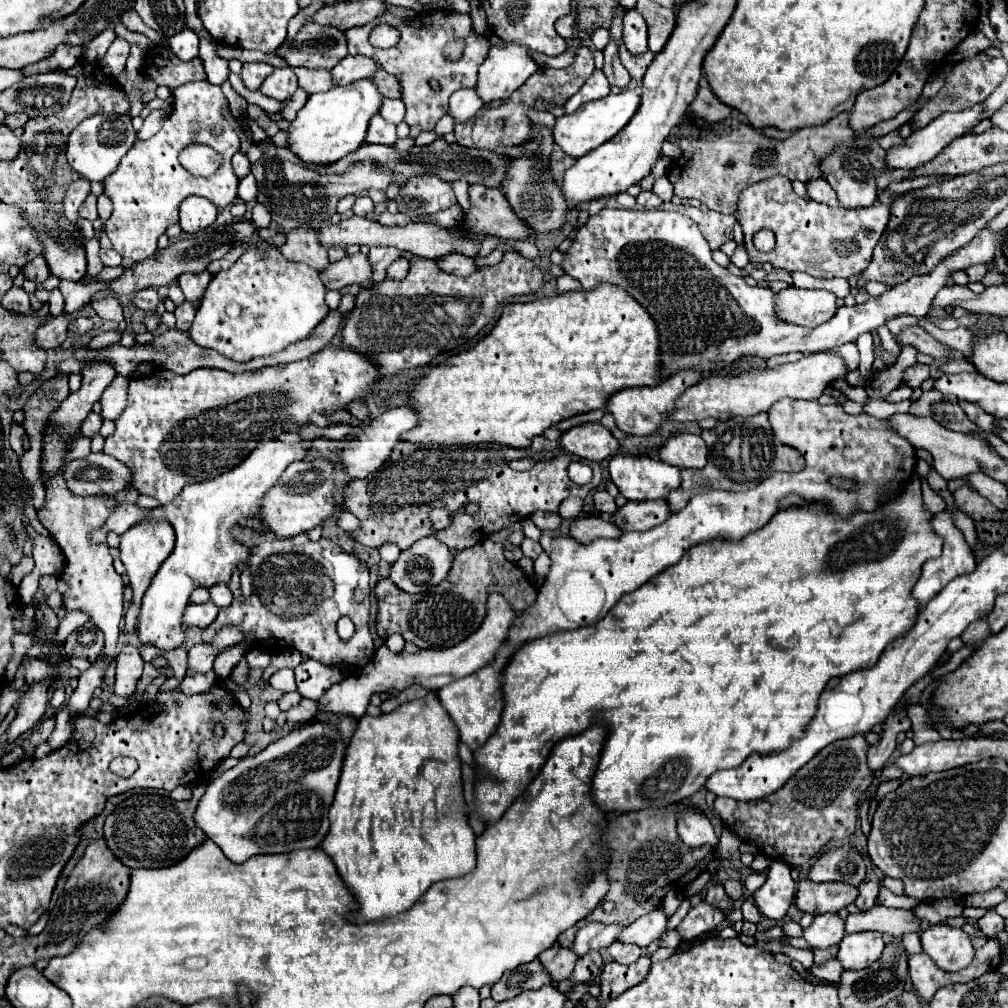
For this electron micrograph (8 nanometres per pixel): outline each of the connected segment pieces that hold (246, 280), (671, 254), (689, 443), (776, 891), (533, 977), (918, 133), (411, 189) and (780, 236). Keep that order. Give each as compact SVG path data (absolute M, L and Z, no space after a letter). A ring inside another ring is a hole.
M248 249L230 269L220 271L212 277L188 333L196 345L218 351L236 363L248 363L250 359L274 355L306 339L330 311L324 295L326 287L320 281L316 269L304 263L290 263L278 249L272 249L268 257L260 257L256 249Z
M602 209L578 229L562 269L578 279L584 289L612 283L636 297L660 329L664 369L676 373L680 369L716 371L744 355L770 359L792 351L832 351L844 343L854 343L862 333L878 331L878 327L900 315L926 317L928 303L932 303L934 293L952 279L952 271L966 271L970 265L990 263L994 253L996 231L984 225L972 241L942 259L930 273L910 277L886 289L882 295L870 297L862 305L842 305L828 323L814 329L780 321L776 317L776 291L758 285L750 287L744 279L714 263L712 249L694 221L674 211Z
M680 433L676 437L670 437L662 447L658 457L666 463L672 463L676 467L694 467L700 469L708 461L708 447L700 435Z
M772 863L768 867L766 883L754 893L758 911L770 919L780 921L792 905L796 883L790 877L790 867L784 863Z
M534 959L532 963L518 965L516 969L504 973L504 977L492 987L492 999L506 1001L526 989L540 989L544 985L552 985L552 977L544 969L544 965Z
M976 103L972 107L966 107L962 111L952 111L952 113L942 113L940 117L936 117L934 121L930 121L926 127L922 129L914 129L912 135L906 139L906 143L892 147L886 153L886 163L888 167L902 167L902 169L914 169L926 161L930 161L932 157L936 157L936 153L940 153L940 149L944 149L944 145L948 145L948 141L954 141L956 137L962 137L964 133L968 133L974 125L978 125L984 119L984 105Z
M412 177L396 199L398 209L410 217L420 217L436 211L450 209L458 205L454 189L450 183L438 177Z
M776 175L764 181L758 181L750 187L746 187L740 193L738 199L738 211L736 211L736 219L744 231L744 245L748 251L748 257L752 263L772 263L776 269L784 269L784 271L804 271L812 277L818 279L834 279L834 277L842 277L842 279L850 279L852 275L860 275L872 261L872 251L876 247L876 243L880 241L882 233L888 227L890 221L890 205L882 205L876 203L868 209L832 209L828 205L820 205L816 201L812 201L810 197L798 197L792 191L792 185L788 181L788 177ZM760 229L770 229L776 235L776 249L772 253L760 253L754 243L752 243L752 235Z

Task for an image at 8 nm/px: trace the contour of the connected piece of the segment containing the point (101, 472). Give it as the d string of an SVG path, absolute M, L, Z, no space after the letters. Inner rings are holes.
M90 453L84 459L76 459L68 463L68 469L64 473L68 481L68 489L72 493L90 497L90 495L116 495L120 489L126 489L132 485L132 471L120 463L118 459L106 455L106 453ZM84 471L92 471L92 479L82 479Z

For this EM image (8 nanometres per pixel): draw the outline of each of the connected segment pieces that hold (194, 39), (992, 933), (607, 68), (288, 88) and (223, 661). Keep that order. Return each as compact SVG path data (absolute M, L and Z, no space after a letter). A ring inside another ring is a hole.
M192 29L176 33L161 45L168 47L182 61L192 61L194 57L198 57L198 35Z
M986 911L980 919L978 919L978 929L986 935L986 937L996 937L998 933L1004 931L1004 919L1002 917L994 917L996 911Z
M610 37L610 43L604 47L604 69L602 71L608 77L610 85L616 85L616 87L624 89L630 83L632 77L618 57L618 45L620 43L614 37Z
M288 67L286 69L274 69L274 73L264 79L264 85L260 89L264 95L268 95L272 99L286 101L298 89L298 79L296 79L294 71Z
M240 643L228 647L228 649L222 649L218 655L216 655L216 661L214 661L214 673L222 679L226 679L232 671L232 667L242 659L242 655L246 655L248 649L240 649Z

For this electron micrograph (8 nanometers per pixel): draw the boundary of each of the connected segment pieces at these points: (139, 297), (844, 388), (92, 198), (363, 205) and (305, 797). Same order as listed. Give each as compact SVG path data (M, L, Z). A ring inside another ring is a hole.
M144 289L144 291L138 291L134 297L132 297L134 305L138 309L144 309L144 311L154 311L160 303L162 303L162 297L158 295L156 289Z
M844 379L834 381L834 387L840 389L848 399L852 399L852 401L856 401L856 403L860 403L860 405L864 405L864 403L868 401L868 395L866 395L864 387L850 387L850 385L846 385Z
M88 195L86 197L86 201L84 201L84 205L80 207L80 217L84 217L84 219L90 219L90 221L94 221L96 219L96 195Z
M360 195L360 197L356 199L354 207L352 207L354 215L360 215L360 217L366 217L372 209L374 209L374 203L372 203L372 199L370 199L368 195Z
M308 725L308 729L290 731L286 737L268 745L262 753L240 759L238 765L212 781L198 803L196 823L234 863L242 863L260 853L316 849L328 833L328 807L334 801L342 757L344 745L340 745L336 729L328 729L328 725Z

